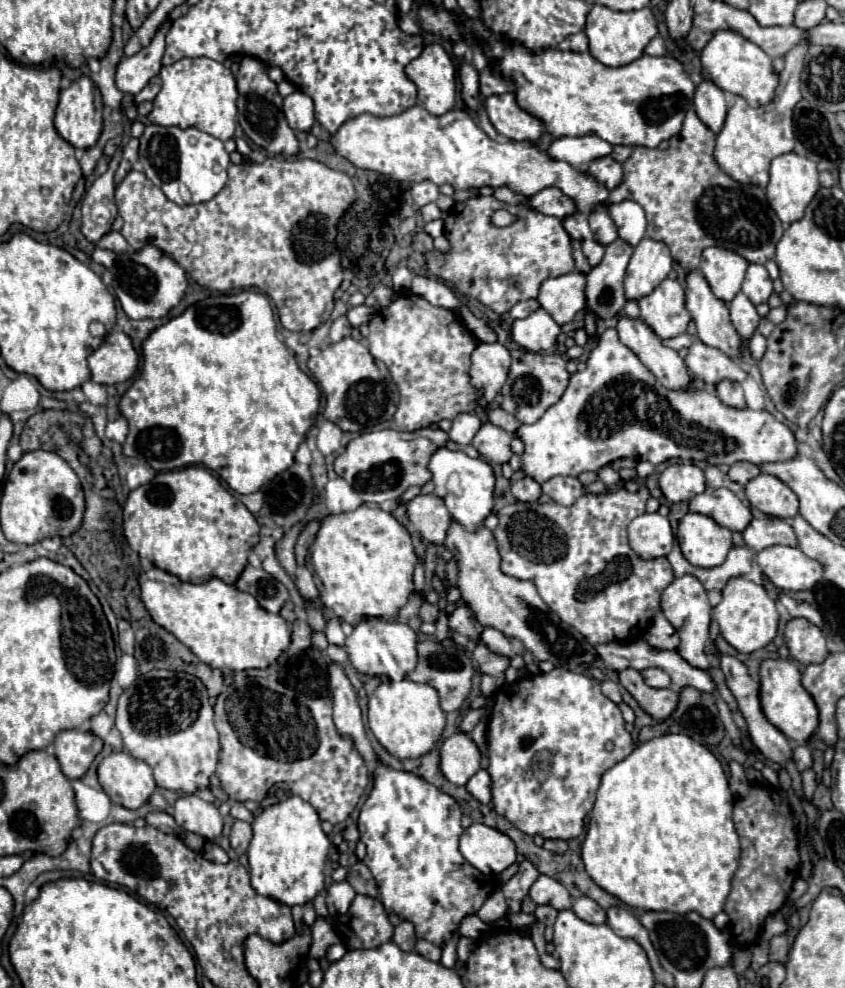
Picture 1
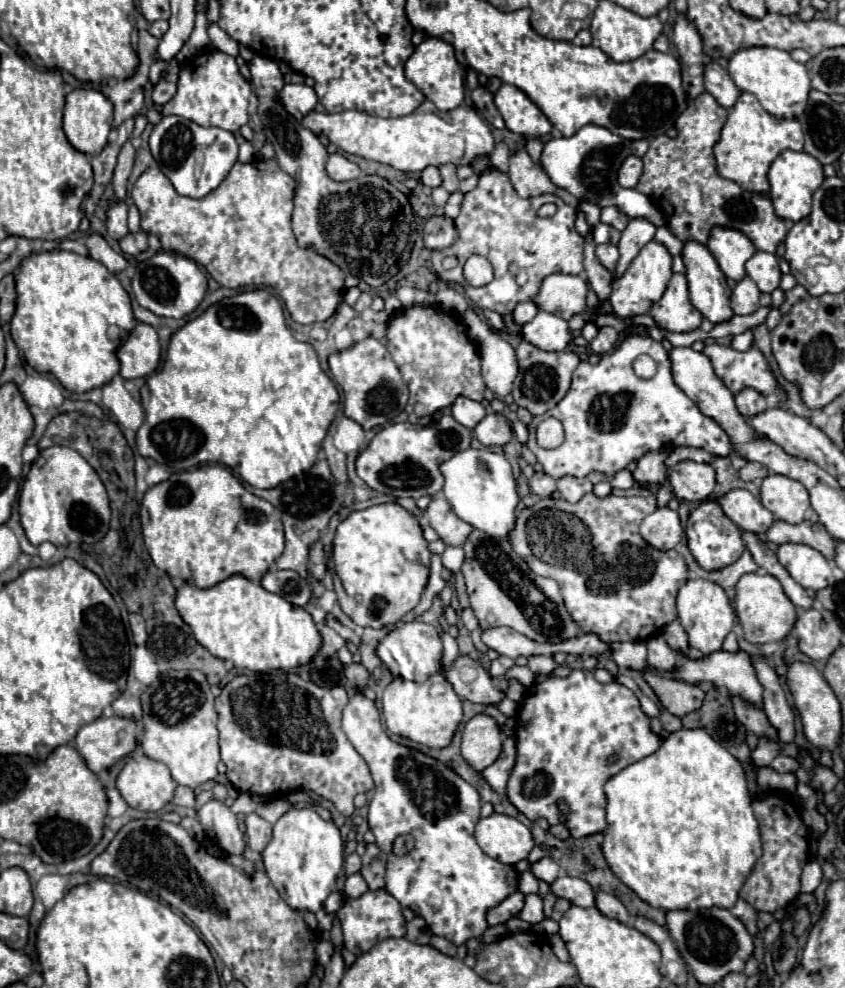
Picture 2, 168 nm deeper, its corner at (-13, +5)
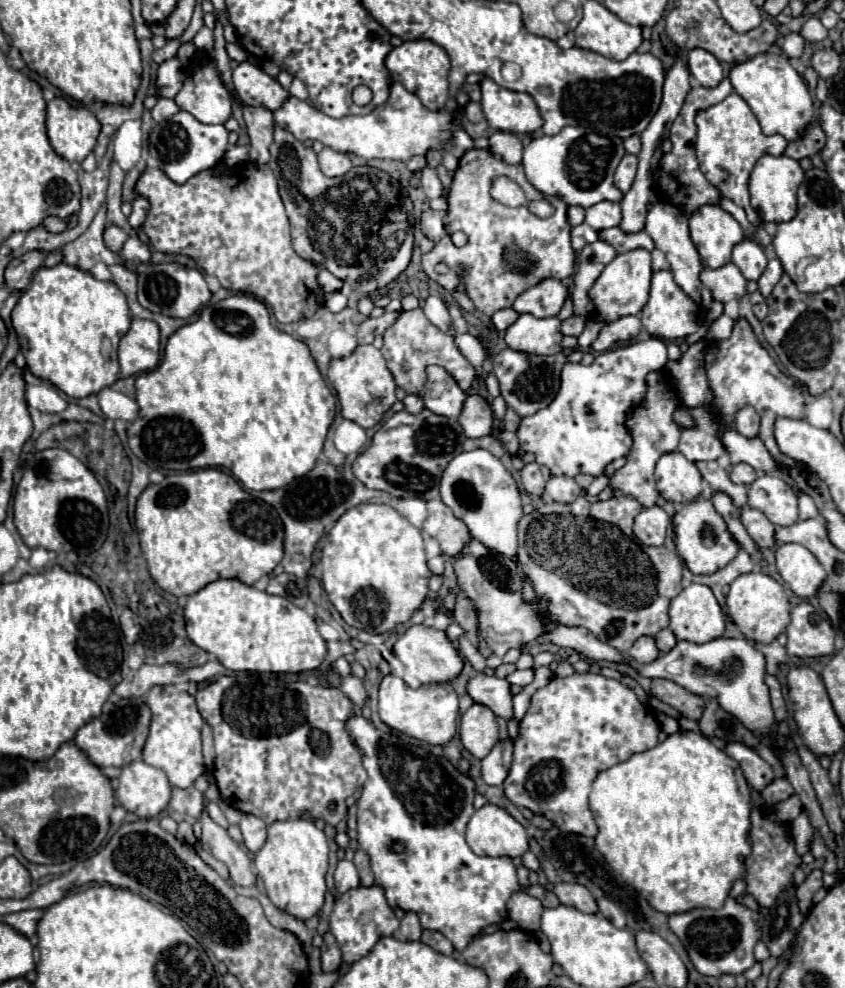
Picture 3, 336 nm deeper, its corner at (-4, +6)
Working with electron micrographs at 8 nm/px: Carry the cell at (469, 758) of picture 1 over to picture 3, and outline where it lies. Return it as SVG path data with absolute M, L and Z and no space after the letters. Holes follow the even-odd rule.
M474 704L460 720L460 740L474 758L486 758L498 742L496 716L488 708L482 708L482 704Z

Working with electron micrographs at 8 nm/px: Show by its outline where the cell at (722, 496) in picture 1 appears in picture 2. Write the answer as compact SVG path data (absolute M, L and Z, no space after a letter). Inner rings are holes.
M745 489L729 491L719 499L719 505L739 529L751 531L755 535L765 535L765 531L773 525L773 513Z

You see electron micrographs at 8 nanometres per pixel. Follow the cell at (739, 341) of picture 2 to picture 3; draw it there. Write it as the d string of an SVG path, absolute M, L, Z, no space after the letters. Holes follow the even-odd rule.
M722 314L722 316L710 326L710 332L708 332L706 338L708 338L708 340L726 340L726 338L730 338L734 324L736 324L734 318Z

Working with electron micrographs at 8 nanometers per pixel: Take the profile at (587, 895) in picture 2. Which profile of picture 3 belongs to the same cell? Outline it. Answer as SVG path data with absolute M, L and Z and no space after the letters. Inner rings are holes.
M558 882L558 884L554 884L552 892L558 896L560 904L578 908L580 912L598 912L594 896L588 892L588 888L582 888L580 884Z

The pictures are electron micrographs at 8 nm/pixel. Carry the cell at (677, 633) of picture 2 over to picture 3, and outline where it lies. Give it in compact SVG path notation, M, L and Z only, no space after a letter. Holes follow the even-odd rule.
M670 628L660 630L660 632L654 636L654 640L656 640L656 646L658 646L660 652L670 652L670 650L676 646L676 642L678 642Z

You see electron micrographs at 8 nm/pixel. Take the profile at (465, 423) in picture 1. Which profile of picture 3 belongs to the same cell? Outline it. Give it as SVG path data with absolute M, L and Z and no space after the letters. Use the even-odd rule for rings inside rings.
M430 366L428 384L426 384L424 396L420 396L420 398L424 400L424 406L430 412L446 416L446 418L458 418L464 408L466 392L462 392L458 388L454 378L446 370L442 370L438 366Z

